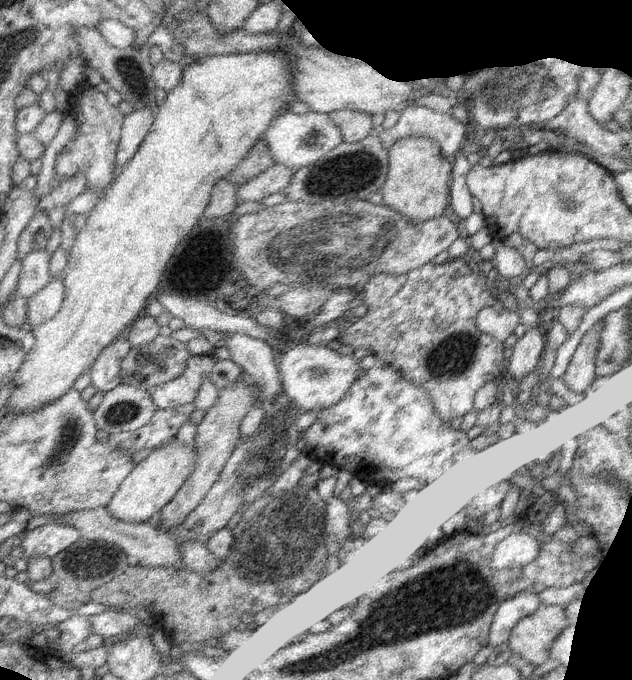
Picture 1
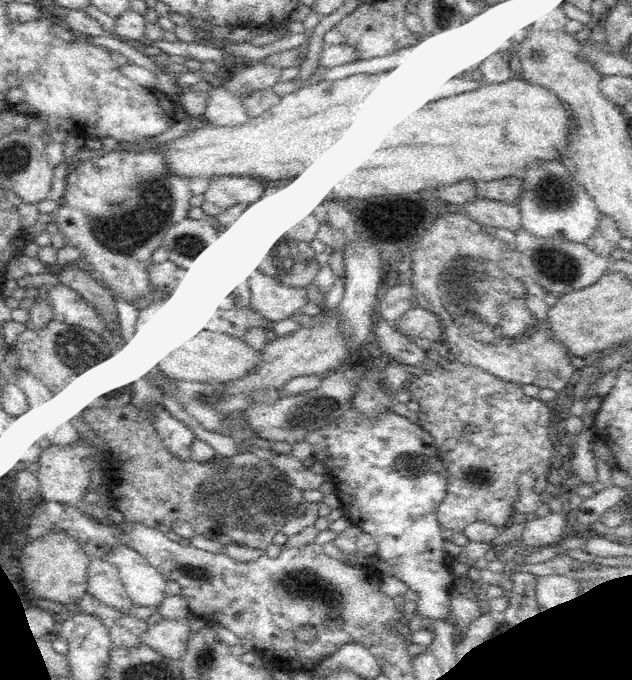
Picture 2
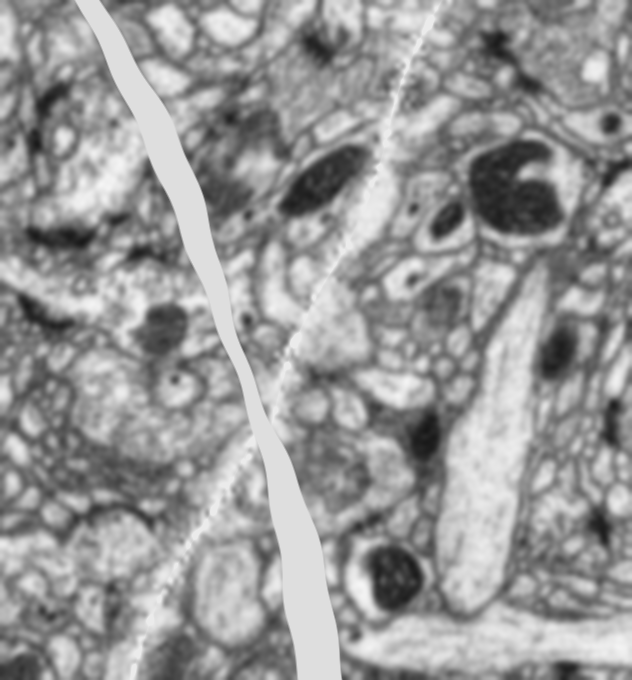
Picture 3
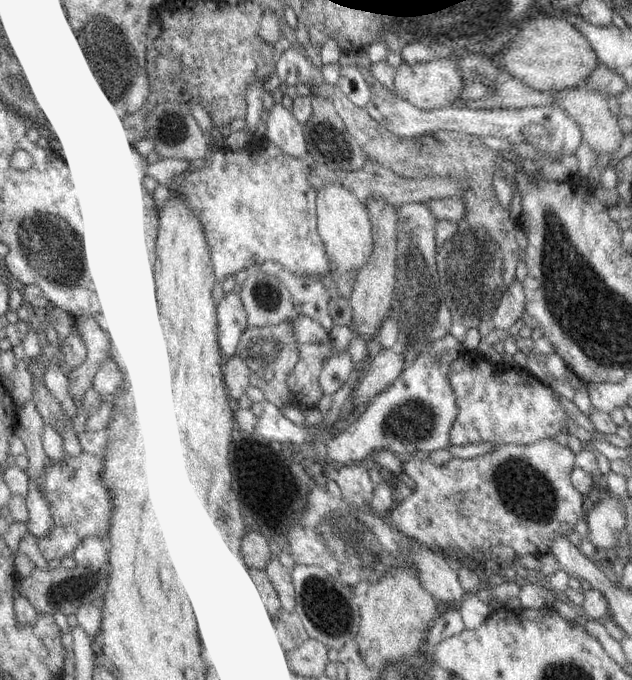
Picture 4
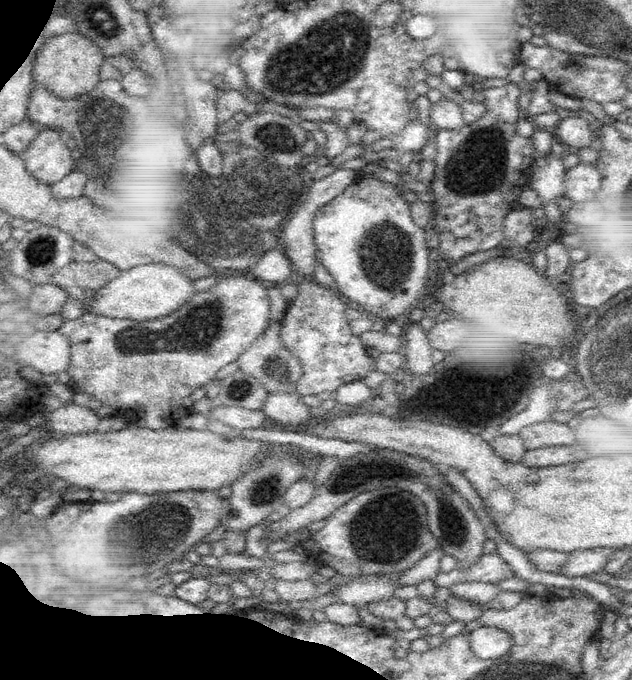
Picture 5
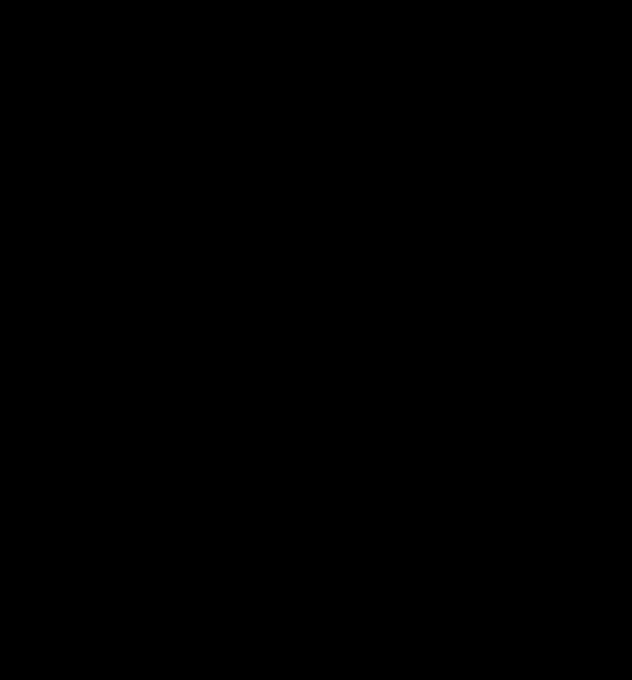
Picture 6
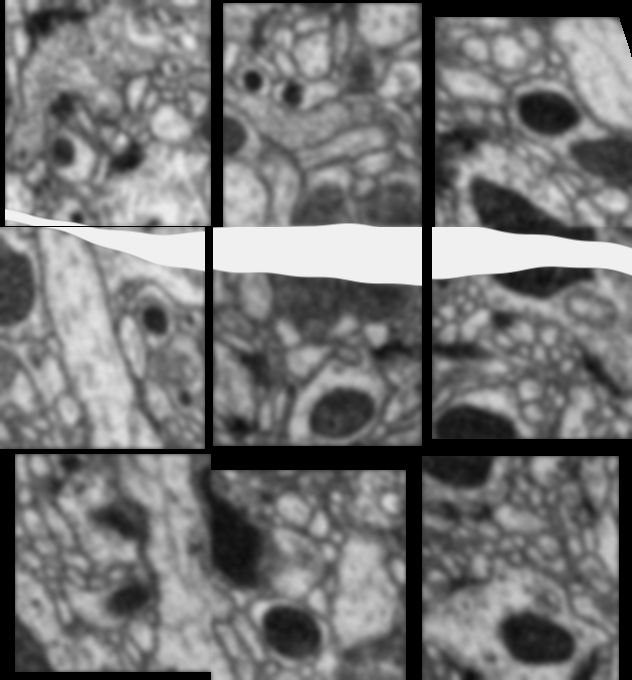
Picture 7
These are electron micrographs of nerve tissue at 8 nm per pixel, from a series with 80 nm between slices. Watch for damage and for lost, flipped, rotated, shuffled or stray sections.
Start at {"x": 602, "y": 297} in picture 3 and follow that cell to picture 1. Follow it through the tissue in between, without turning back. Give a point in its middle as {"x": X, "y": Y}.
{"x": 40, "y": 306}

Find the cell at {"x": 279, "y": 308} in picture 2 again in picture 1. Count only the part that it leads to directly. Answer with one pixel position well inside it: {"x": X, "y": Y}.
{"x": 182, "y": 388}

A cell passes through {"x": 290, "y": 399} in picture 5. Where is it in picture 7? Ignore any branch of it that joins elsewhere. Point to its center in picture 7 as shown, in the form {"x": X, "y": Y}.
{"x": 155, "y": 399}

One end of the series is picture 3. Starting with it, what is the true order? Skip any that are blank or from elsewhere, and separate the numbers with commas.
3, 2, 1, 4, 7, 5

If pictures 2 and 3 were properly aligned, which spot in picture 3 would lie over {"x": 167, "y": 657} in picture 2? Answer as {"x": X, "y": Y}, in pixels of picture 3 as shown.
{"x": 141, "y": 2}

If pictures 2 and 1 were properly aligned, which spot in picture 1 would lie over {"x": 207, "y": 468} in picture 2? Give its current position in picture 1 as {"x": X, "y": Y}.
{"x": 232, "y": 550}

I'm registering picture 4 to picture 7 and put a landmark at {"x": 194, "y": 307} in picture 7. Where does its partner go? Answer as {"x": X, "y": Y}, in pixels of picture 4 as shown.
{"x": 312, "y": 290}

